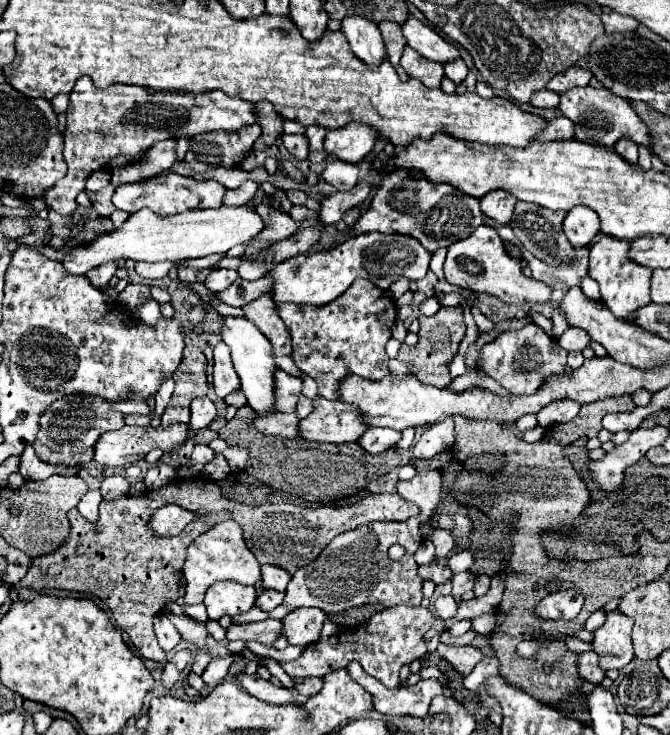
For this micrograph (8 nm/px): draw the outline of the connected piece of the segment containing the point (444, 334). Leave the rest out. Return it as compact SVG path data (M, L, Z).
M442 307L436 315L432 317L420 317L420 339L414 347L402 347L398 353L398 359L408 361L414 365L414 375L434 387L448 387L452 383L450 377L450 363L458 351L458 345L464 337L466 325L462 317L462 307Z

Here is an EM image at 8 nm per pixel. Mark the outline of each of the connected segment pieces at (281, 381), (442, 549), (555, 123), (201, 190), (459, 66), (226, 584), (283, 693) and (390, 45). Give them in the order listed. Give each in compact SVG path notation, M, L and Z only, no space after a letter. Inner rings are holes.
M276 369L274 371L274 397L276 397L276 403L274 407L278 411L286 411L286 413L292 413L294 407L296 407L296 401L298 397L302 395L302 379L294 377L294 375L288 375L284 373L282 369Z
M442 529L434 531L432 543L436 547L436 559L446 559L448 553L450 553L450 549L454 547L454 541L452 541L450 531L442 531Z
M558 117L548 123L548 127L536 137L538 141L562 141L562 139L574 139L576 123L568 117Z
M168 171L166 175L152 177L140 183L124 183L118 187L118 209L126 213L136 213L144 207L152 209L156 215L168 217L176 213L184 213L190 209L208 209L208 207L220 207L222 199L226 195L226 187L214 179L194 179L194 177L184 177L174 171Z
M454 59L454 61L444 63L444 71L446 71L446 77L450 77L458 85L466 77L468 67L466 67L466 63L462 59Z
M220 581L206 591L204 605L208 609L208 619L220 619L222 615L240 615L254 607L256 591L252 585L242 585L238 581Z
M240 673L240 675L236 675L236 681L238 681L238 685L240 685L244 691L248 691L250 695L254 695L254 697L258 697L258 699L262 699L262 701L276 703L276 705L280 705L280 703L294 703L294 697L292 697L292 693L290 693L288 689L276 687L276 685L272 685L270 681L258 677L256 673L254 673L254 675Z
M380 21L378 27L380 27L380 31L382 31L382 37L384 37L384 45L386 45L390 63L394 65L398 77L400 77L402 81L406 81L408 75L406 75L406 71L398 65L398 63L400 63L400 57L402 57L402 47L406 45L406 43L404 43L404 35L402 35L402 31L400 31L400 25L396 25L396 23L392 23L392 21Z

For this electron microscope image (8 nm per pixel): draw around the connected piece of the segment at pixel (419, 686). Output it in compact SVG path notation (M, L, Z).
M348 663L350 677L360 683L374 699L374 709L384 715L416 715L424 717L430 711L430 703L434 697L442 695L446 687L438 679L424 679L412 687L396 687L390 689L382 685L378 679L372 679L360 663Z

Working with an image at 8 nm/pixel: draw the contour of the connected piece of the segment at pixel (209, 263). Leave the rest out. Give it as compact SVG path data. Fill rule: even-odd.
M208 255L208 257L202 257L202 259L190 259L190 261L178 261L180 267L190 267L190 269L212 269L216 263L220 263L222 259L226 257L224 255Z

